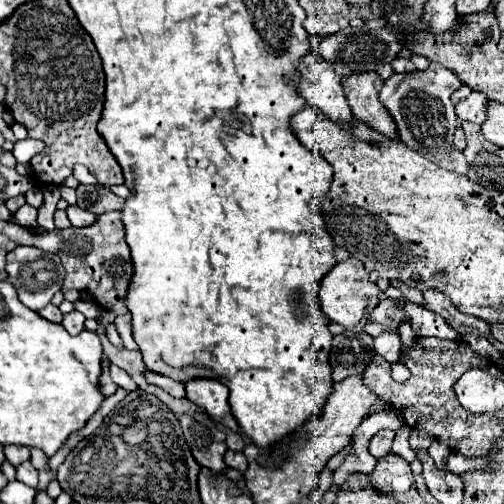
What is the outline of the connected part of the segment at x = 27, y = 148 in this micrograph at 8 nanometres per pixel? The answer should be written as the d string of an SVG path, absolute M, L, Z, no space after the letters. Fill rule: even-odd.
M26 138L26 140L20 140L20 142L14 144L12 154L14 154L16 162L30 162L30 158L32 158L34 154L38 154L42 148L44 148L44 142Z

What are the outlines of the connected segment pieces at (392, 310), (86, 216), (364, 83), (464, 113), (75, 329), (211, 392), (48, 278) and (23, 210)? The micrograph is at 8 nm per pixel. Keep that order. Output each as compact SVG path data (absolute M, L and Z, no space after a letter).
M382 300L370 314L364 332L372 334L372 336L380 336L386 330L396 330L400 326L400 322L404 320L398 302L394 300Z
M74 204L74 206L68 206L68 208L66 208L66 214L68 214L68 220L70 220L72 226L90 226L90 224L96 220L94 214L82 210L82 208L76 206L76 204Z
M374 72L354 74L346 78L342 84L348 96L348 104L358 120L366 122L368 126L372 126L372 130L388 138L400 138L396 136L396 122L378 100L378 90L382 88L382 80Z
M472 92L468 98L464 98L456 104L456 114L460 120L470 120L470 122L482 124L486 118L484 106L488 106L488 98L484 98L484 94Z
M72 310L72 312L68 312L68 314L64 314L64 320L62 320L62 326L66 328L66 332L70 334L70 336L76 336L76 334L80 334L82 330L84 330L84 314L82 312L78 312L78 310Z
M194 378L188 380L184 384L186 388L186 398L194 404L198 404L200 408L206 410L206 414L210 418L214 418L216 422L228 426L230 430L238 432L236 420L230 414L230 406L228 406L228 388L214 378Z
M16 246L16 250L8 252L6 272L8 272L8 282L12 282L14 288L18 290L20 302L32 310L42 310L44 306L48 306L52 296L62 290L64 276L66 276L64 266L60 258L56 258L56 254L48 254L34 246Z
M30 204L20 206L20 208L12 214L12 218L14 218L14 222L20 224L20 226L36 228L36 208L32 208Z

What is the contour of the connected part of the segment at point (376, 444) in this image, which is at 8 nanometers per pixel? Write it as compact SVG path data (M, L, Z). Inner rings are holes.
M380 432L380 434L376 434L374 438L372 438L372 442L370 442L370 454L372 456L376 456L376 458L382 458L384 454L388 454L390 452L390 448L392 448L392 440L394 438L394 434L390 432Z

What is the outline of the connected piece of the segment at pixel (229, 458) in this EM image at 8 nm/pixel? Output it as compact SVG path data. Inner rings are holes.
M228 450L228 452L224 454L224 462L226 462L230 468L236 468L238 472L244 472L244 470L246 470L246 458L244 458L244 454L240 454L240 452Z

